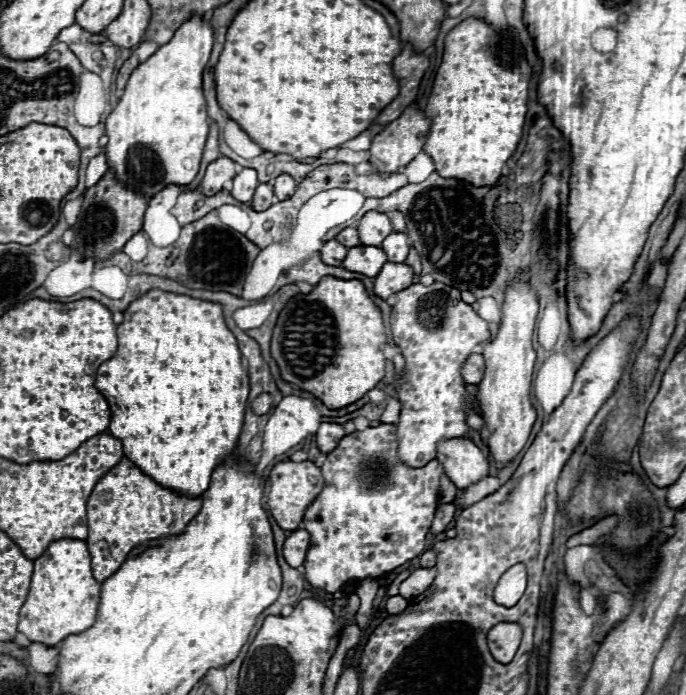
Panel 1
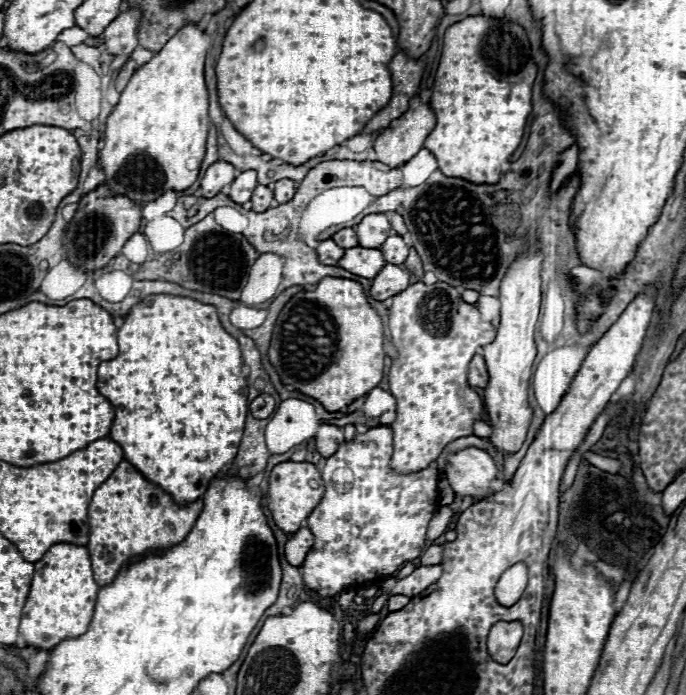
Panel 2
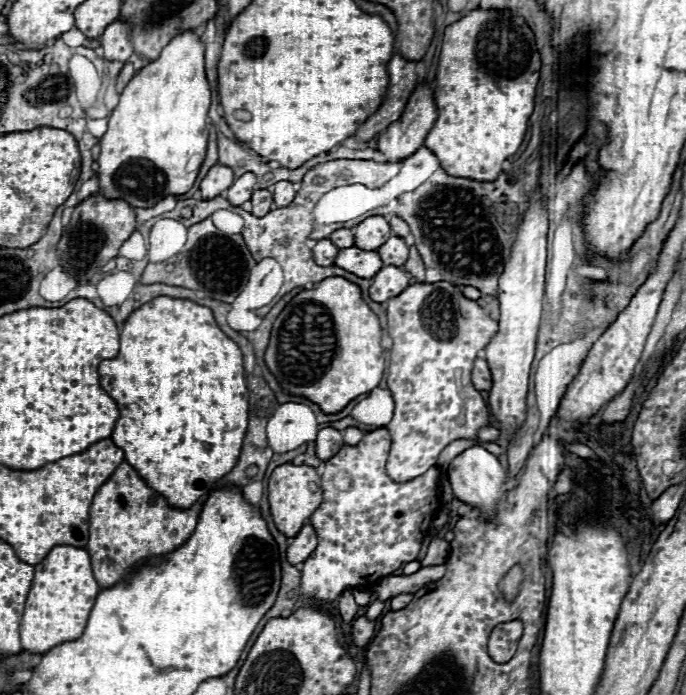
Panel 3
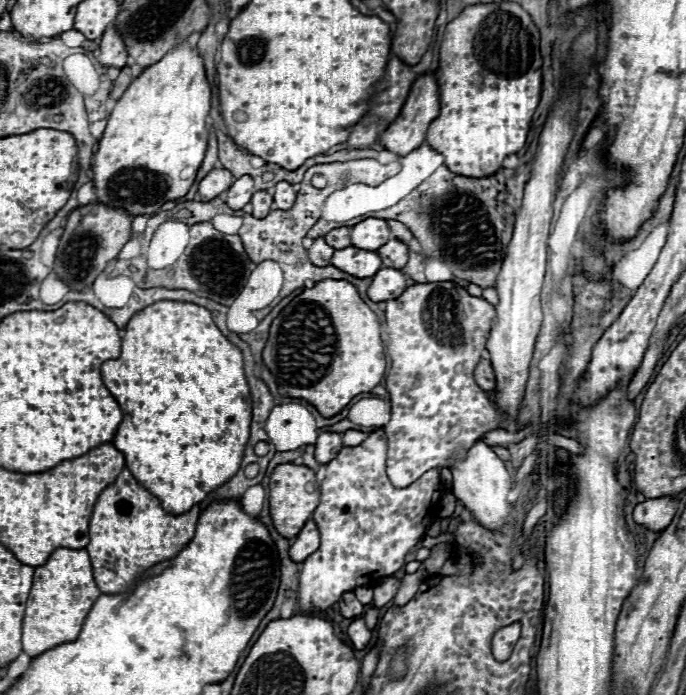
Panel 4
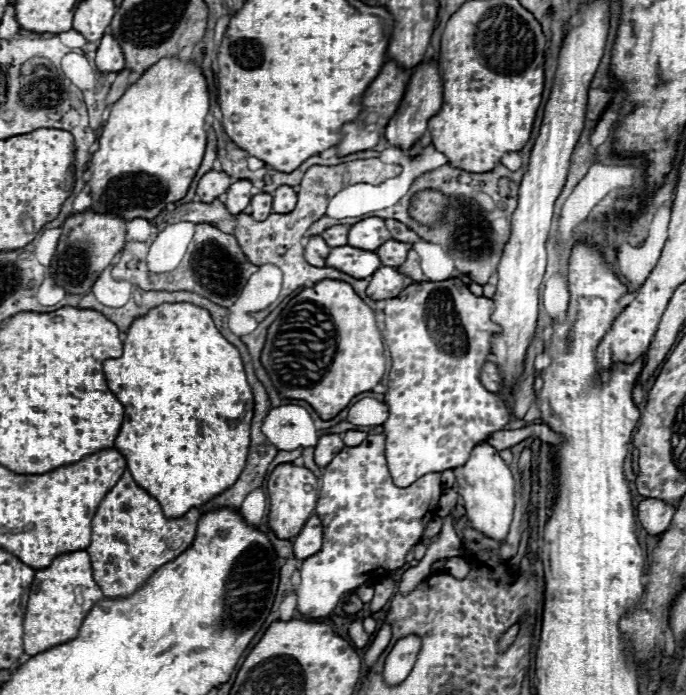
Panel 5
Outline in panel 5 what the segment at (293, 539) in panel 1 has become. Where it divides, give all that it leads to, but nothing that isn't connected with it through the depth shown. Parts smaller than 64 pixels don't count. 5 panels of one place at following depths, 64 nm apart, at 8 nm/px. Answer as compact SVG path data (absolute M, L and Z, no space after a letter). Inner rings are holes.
M312 514L304 524L302 532L294 538L294 556L300 560L314 556L322 548L322 538L322 520L318 518L318 514Z

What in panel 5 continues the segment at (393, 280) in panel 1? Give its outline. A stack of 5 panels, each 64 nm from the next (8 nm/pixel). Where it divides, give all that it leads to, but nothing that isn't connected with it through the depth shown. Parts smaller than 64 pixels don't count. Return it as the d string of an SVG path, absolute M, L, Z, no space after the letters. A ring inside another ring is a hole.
M382 266L372 274L366 294L372 300L388 300L396 298L404 290L404 276L390 266Z

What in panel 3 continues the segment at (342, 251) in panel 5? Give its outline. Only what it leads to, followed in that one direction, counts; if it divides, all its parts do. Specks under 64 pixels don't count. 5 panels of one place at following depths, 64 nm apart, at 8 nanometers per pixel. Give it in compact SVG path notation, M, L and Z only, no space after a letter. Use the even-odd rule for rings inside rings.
M356 246L352 248L344 248L338 252L334 264L338 268L344 268L360 278L372 278L376 276L376 272L384 266L378 252L374 250L360 250Z

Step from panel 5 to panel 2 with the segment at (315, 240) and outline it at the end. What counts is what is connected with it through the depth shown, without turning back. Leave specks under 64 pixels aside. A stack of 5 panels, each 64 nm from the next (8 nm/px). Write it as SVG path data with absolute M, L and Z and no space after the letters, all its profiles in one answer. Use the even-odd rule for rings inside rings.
M322 240L318 246L316 246L316 254L318 254L318 260L326 266L336 266L340 256L344 254L344 248L336 246L334 240Z

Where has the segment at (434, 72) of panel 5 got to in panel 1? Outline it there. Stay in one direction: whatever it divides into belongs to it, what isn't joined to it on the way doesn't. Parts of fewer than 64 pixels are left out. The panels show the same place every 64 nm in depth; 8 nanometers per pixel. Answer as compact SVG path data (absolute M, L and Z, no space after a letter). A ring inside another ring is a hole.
M416 104L408 106L404 114L390 122L374 140L370 148L370 162L376 164L376 172L390 174L400 166L406 166L426 142L430 130L430 118Z

